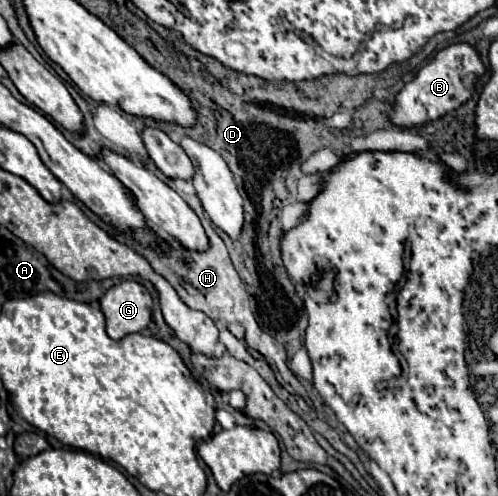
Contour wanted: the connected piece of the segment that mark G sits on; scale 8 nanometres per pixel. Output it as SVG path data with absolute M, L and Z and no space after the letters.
M126 280L126 282L120 282L120 284L112 286L100 298L100 310L102 310L104 318L106 318L106 334L112 340L120 340L126 334L142 332L146 328L146 324L152 318L152 296L142 284L138 284L134 280Z

